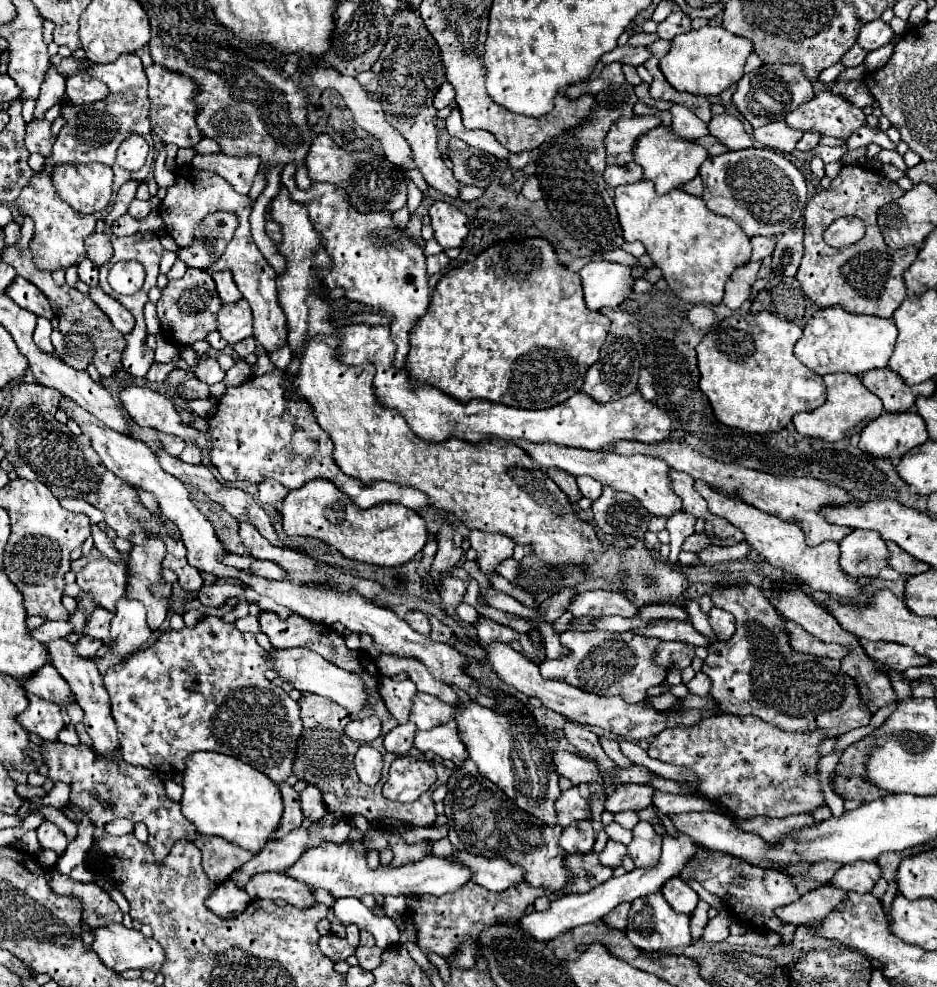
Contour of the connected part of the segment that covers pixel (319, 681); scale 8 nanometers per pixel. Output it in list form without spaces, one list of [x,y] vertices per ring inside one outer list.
[[[280,649],[276,653],[270,653],[270,657],[274,659],[274,669],[280,673],[280,677],[288,683],[294,685],[294,689],[302,691],[302,693],[314,693],[314,695],[322,695],[338,705],[342,705],[344,709],[348,709],[352,715],[362,713],[368,705],[370,705],[370,693],[364,685],[364,681],[348,671],[342,671],[340,667],[332,665],[330,661],[326,661],[324,657],[320,657],[318,653],[310,651],[310,649]]]

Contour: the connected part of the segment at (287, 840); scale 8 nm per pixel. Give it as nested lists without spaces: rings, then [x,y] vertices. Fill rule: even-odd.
[[[298,827],[292,833],[288,833],[286,837],[282,837],[282,839],[272,839],[260,853],[256,853],[242,867],[242,871],[232,873],[230,879],[238,887],[244,887],[246,881],[256,873],[284,871],[284,869],[288,869],[290,865],[294,865],[302,857],[308,841],[310,841],[310,831],[306,827]]]

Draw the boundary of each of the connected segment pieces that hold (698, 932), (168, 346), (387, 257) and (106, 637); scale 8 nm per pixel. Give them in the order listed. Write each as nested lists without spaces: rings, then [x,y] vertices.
[[[700,899],[696,911],[692,913],[692,941],[702,937],[702,929],[708,923],[708,909],[710,909],[710,905]]]
[[[158,335],[156,361],[172,361],[176,355],[178,355],[178,347],[174,347],[170,341],[166,341],[162,335]]]
[[[286,165],[286,169],[282,171],[282,183],[286,185],[286,189],[290,189],[290,197],[298,203],[304,203],[308,207],[308,215],[310,221],[314,225],[314,229],[322,235],[322,243],[326,243],[326,251],[330,253],[330,257],[334,259],[334,265],[330,269],[324,271],[324,281],[328,289],[334,287],[344,287],[346,295],[354,301],[360,301],[364,305],[370,305],[374,309],[378,309],[380,313],[388,315],[392,319],[390,325],[390,335],[392,341],[396,343],[396,359],[394,359],[394,367],[396,369],[406,369],[404,367],[404,359],[408,355],[408,333],[414,325],[416,319],[420,319],[426,309],[428,309],[428,295],[430,295],[430,285],[428,285],[428,273],[426,273],[426,263],[424,263],[424,249],[406,233],[406,229],[398,229],[392,223],[392,215],[390,213],[358,213],[350,203],[346,193],[336,187],[336,185],[328,185],[328,183],[314,183],[308,191],[300,191],[294,183],[294,165]]]
[[[96,609],[88,621],[88,627],[102,627],[102,643],[110,647],[110,621],[112,621],[112,613],[106,609]]]

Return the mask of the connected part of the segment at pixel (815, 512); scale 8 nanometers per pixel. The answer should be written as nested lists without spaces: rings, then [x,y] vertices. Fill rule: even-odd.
[[[618,441],[614,445],[614,449],[610,449],[612,453],[620,453],[620,455],[634,455],[634,453],[642,453],[642,455],[652,455],[652,457],[660,457],[664,459],[672,469],[676,471],[684,471],[688,475],[692,475],[694,479],[704,479],[708,485],[712,485],[716,491],[724,491],[730,497],[738,497],[744,499],[746,503],[770,513],[770,515],[778,515],[780,519],[794,519],[802,525],[808,543],[810,545],[818,545],[822,541],[840,541],[844,539],[852,529],[850,527],[838,527],[828,523],[820,509],[824,505],[844,505],[850,501],[848,493],[836,485],[828,485],[820,479],[814,477],[774,477],[770,473],[762,473],[756,469],[746,469],[740,465],[730,465],[730,463],[722,463],[722,461],[714,461],[702,453],[694,453],[694,449],[690,449],[690,445],[686,443],[674,443],[674,441],[660,441],[660,443],[636,443],[636,441]]]

